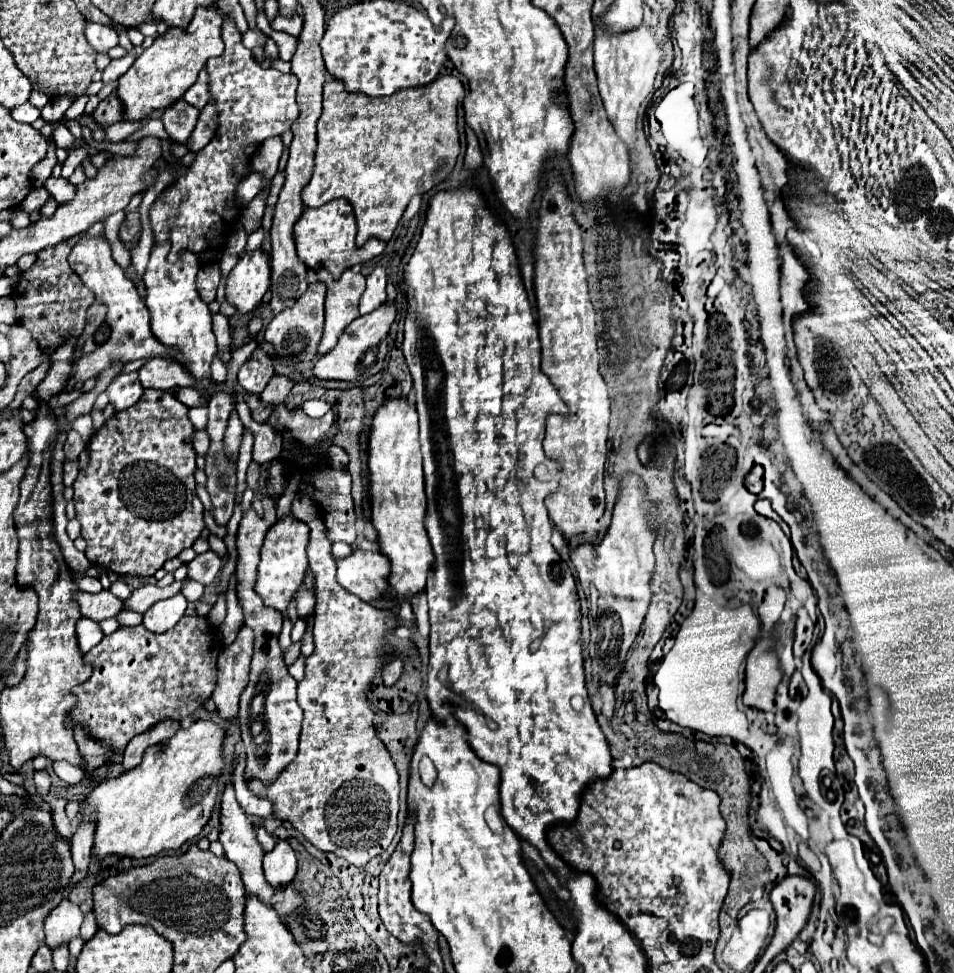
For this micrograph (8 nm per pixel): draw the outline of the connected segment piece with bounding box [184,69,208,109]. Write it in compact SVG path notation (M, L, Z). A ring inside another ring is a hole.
M202 69L200 71L200 75L198 75L198 81L186 91L186 95L184 95L184 99L190 103L190 105L194 105L196 109L204 109L204 99L208 99L208 83L206 83L206 77L208 73Z

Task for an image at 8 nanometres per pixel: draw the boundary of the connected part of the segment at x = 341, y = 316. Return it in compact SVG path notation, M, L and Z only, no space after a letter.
M324 269L316 271L318 281L326 283L326 325L324 335L318 345L318 353L326 355L336 347L340 333L358 317L358 301L366 289L366 277L354 271L344 271L340 279L332 279L332 275Z

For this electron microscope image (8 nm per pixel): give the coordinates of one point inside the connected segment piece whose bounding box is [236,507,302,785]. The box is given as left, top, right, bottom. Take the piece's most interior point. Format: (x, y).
(270, 719)

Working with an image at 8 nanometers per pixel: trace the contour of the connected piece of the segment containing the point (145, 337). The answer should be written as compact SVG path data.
M84 235L76 241L76 245L72 247L70 255L68 255L68 263L70 269L84 281L84 285L88 285L88 289L94 291L96 299L100 299L106 307L108 307L108 315L106 315L106 323L112 327L112 335L110 339L100 345L94 353L90 355L82 355L80 359L76 359L74 363L74 375L68 381L68 389L74 389L74 385L78 381L86 381L90 377L98 377L98 373L102 369L106 369L112 361L122 361L122 363L130 363L136 359L152 359L152 357L166 357L170 359L170 349L162 347L160 341L156 341L152 337L150 331L150 313L144 307L144 301L140 299L136 285L124 275L124 269L112 259L112 247L108 243L108 239L104 235L92 237L92 235Z

